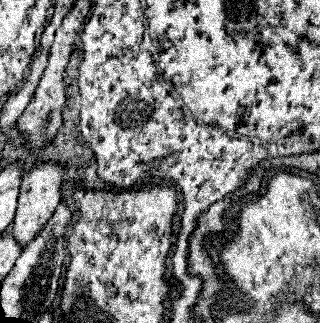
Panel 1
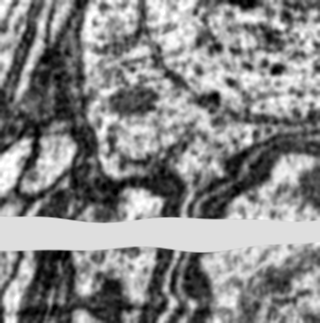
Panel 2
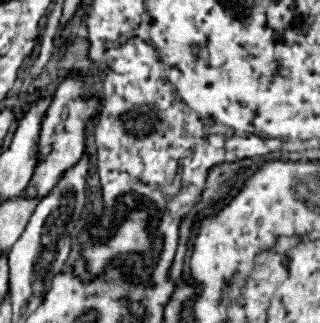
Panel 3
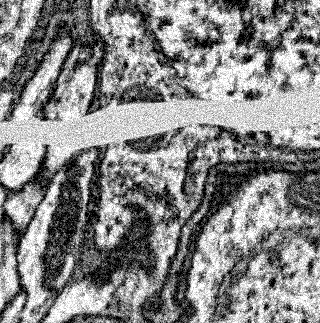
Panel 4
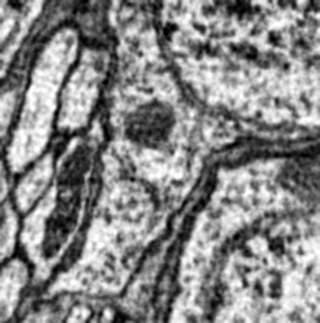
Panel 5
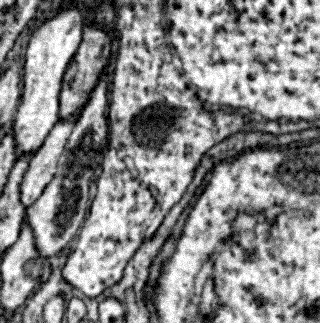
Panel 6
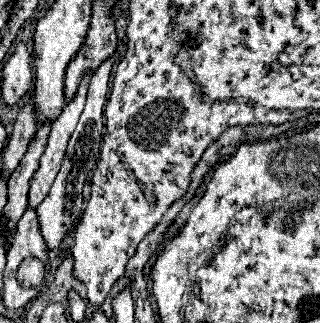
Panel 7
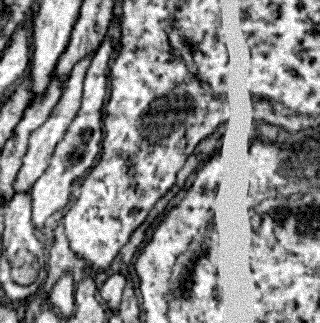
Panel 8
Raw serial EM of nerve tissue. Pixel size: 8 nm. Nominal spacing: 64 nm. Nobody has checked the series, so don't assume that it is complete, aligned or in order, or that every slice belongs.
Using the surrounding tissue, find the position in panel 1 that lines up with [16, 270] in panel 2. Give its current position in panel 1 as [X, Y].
[21, 250]

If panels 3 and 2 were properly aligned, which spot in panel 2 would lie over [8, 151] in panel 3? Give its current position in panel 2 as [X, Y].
[11, 143]

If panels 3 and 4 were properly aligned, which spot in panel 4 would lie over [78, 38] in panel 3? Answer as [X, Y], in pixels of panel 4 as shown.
[74, 23]

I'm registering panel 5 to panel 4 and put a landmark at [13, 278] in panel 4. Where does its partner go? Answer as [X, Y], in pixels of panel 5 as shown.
[8, 261]

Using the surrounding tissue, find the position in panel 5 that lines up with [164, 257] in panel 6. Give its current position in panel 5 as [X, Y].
[166, 256]

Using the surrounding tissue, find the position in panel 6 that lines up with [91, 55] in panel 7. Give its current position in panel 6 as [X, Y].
[87, 55]

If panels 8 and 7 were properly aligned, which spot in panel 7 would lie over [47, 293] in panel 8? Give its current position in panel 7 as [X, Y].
[54, 294]

